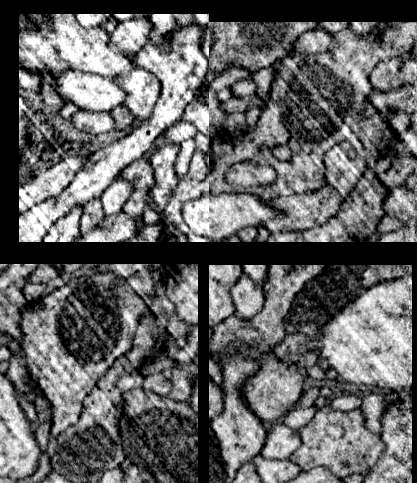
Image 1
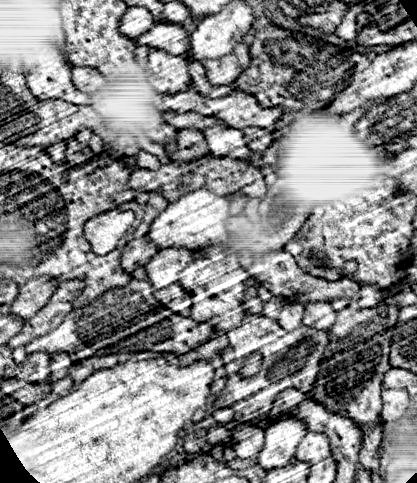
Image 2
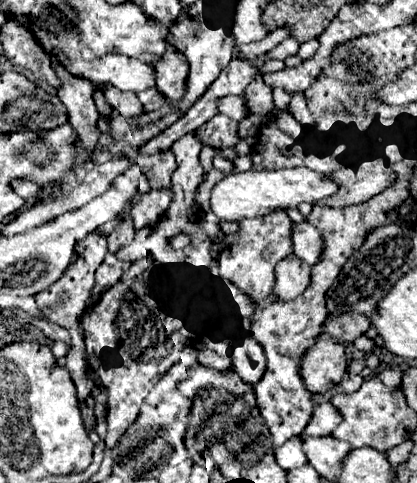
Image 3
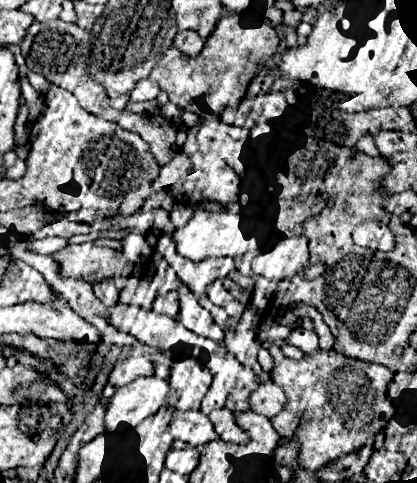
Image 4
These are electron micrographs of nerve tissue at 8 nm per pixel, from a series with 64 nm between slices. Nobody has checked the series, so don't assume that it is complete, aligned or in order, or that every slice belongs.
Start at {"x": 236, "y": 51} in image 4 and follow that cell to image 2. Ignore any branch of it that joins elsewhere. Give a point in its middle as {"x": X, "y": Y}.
{"x": 291, "y": 359}

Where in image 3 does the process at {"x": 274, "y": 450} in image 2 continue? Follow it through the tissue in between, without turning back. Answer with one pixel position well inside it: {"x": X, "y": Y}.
{"x": 325, "y": 456}

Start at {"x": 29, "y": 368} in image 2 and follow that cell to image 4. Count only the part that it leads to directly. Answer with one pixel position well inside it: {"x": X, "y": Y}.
{"x": 389, "y": 141}

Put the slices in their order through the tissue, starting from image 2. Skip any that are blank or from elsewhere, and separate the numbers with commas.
2, 4, 1, 3

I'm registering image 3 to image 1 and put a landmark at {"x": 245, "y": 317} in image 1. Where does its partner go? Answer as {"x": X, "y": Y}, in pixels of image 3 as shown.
{"x": 289, "y": 291}

